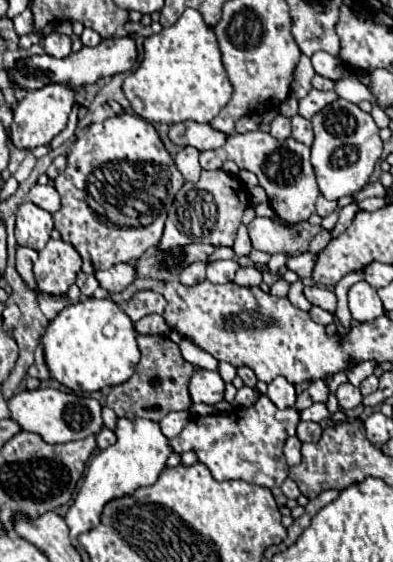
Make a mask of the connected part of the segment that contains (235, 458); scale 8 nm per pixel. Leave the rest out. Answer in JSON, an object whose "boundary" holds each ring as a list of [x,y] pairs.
{"boundary":[[[261,395],[251,407],[237,407],[227,415],[193,417],[177,437],[169,439],[169,447],[179,455],[195,451],[199,463],[211,471],[215,481],[243,479],[271,489],[287,479],[289,467],[283,457],[283,445],[287,437],[295,435],[299,421],[295,407],[279,409],[267,395]]]}

